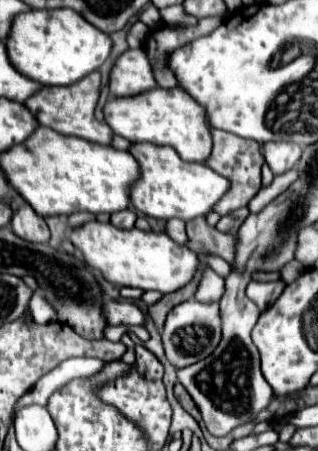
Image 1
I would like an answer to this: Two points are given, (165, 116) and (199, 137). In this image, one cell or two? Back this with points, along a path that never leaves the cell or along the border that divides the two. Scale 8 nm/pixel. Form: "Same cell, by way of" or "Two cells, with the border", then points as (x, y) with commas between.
Same cell, by way of (181, 127)

